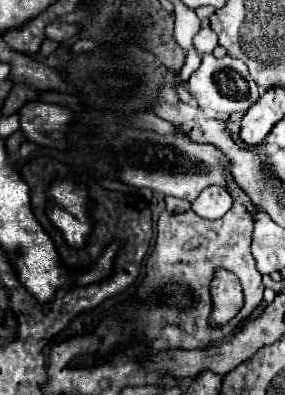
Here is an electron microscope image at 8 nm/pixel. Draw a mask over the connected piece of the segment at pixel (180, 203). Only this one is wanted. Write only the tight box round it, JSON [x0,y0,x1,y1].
[165,196,191,212]

